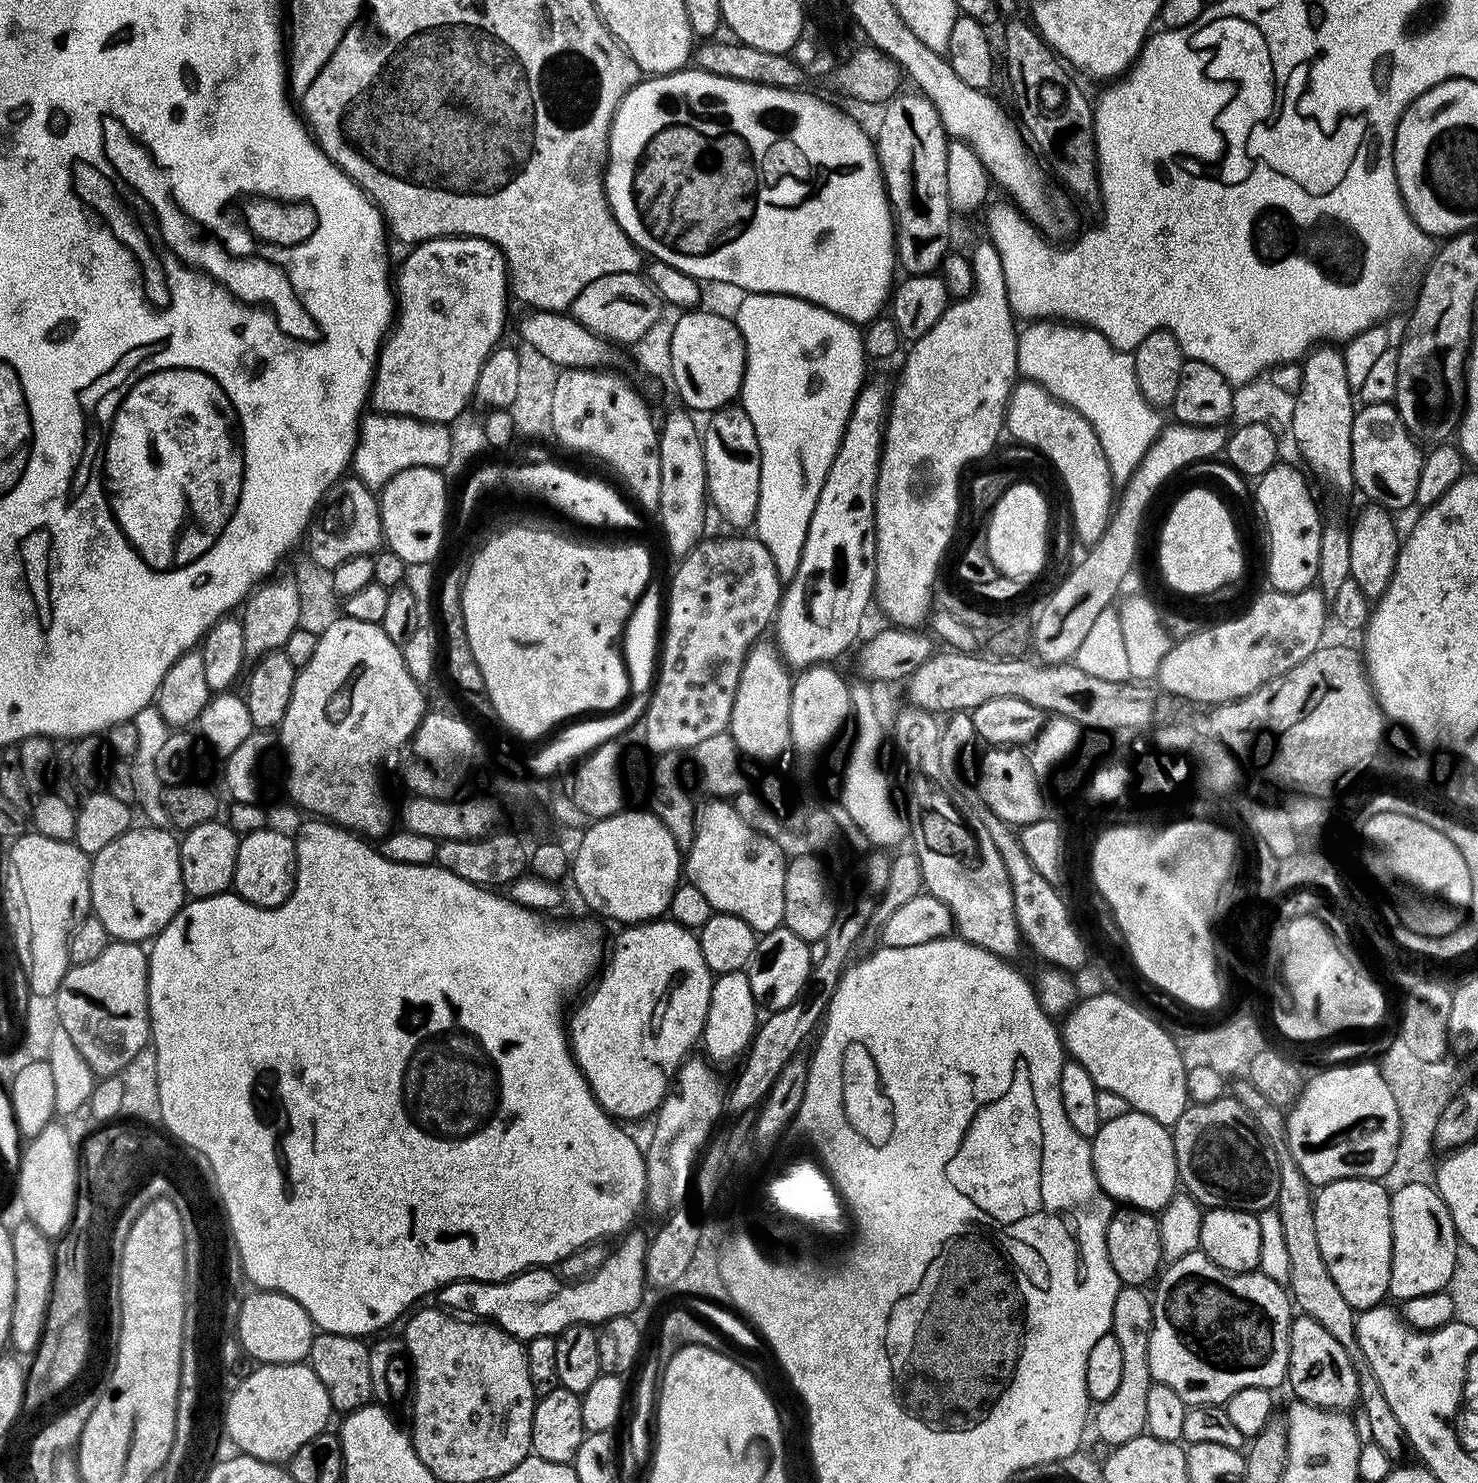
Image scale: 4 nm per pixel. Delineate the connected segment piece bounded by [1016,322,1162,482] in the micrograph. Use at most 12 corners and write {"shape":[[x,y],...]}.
{"shape":[[1032,322],[1025,381],[1086,417],[1113,481],[1162,429],[1132,356],[1093,328]]}

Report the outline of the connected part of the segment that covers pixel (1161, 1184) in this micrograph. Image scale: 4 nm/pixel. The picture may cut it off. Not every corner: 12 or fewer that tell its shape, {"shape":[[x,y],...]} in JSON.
{"shape":[[1141,1112],[1090,1143],[1113,1201],[1153,1214],[1177,1195],[1172,1133]]}

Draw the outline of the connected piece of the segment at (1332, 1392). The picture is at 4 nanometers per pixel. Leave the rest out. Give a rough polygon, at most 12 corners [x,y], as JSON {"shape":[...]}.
{"shape":[[1303,1314],[1290,1326],[1295,1399],[1352,1410],[1353,1353]]}

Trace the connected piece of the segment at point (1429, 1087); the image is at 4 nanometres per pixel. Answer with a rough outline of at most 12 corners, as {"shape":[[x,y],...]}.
{"shape":[[1400,1038],[1378,1060],[1398,1102],[1389,1193],[1429,1175],[1428,1150],[1453,1097],[1447,1063]]}

